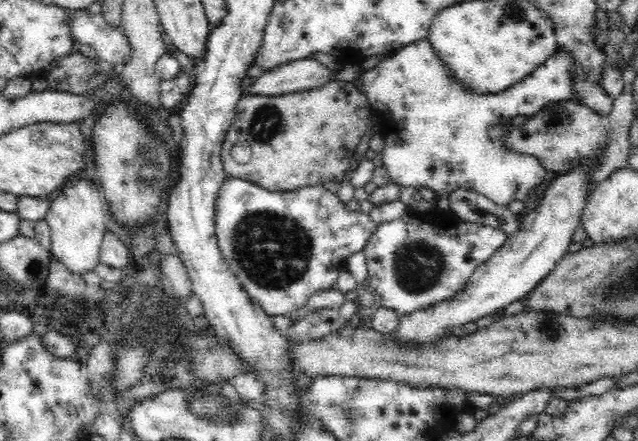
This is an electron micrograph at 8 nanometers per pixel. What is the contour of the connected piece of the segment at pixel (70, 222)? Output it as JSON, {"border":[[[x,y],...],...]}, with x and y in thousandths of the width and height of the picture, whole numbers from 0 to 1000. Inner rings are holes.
{"border":[[[143,406],[103,413],[100,429],[83,444],[71,501],[78,515],[78,585],[91,590],[113,621],[135,621],[157,592],[157,558],[166,533],[168,463],[155,422]]]}

